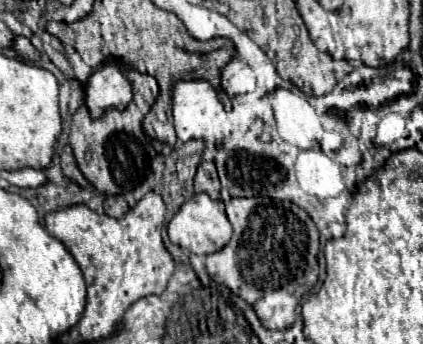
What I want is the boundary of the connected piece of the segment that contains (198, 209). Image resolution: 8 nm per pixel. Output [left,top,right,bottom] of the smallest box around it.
[168,194,232,254]

